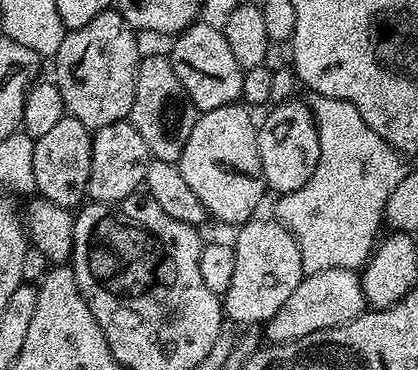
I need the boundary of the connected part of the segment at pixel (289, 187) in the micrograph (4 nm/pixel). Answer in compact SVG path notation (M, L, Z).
M286 100L283 104L277 104L275 103L269 109L271 112L263 120L261 117L260 123L257 125L258 153L260 154L260 166L266 179L267 189L271 193L281 194L300 190L300 186L304 186L308 178L312 178L312 174L320 162L320 138L314 116L310 113L309 103L302 101L301 104L298 100Z

